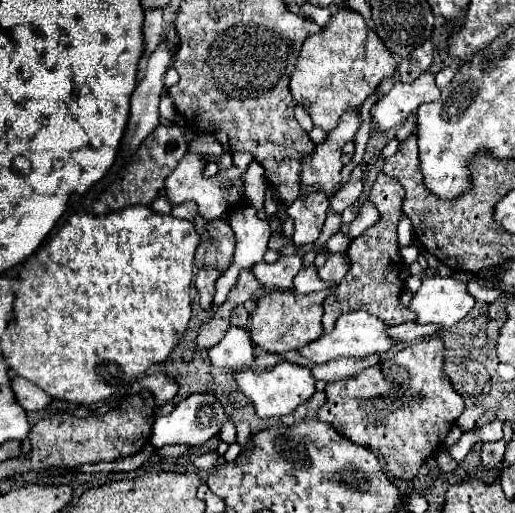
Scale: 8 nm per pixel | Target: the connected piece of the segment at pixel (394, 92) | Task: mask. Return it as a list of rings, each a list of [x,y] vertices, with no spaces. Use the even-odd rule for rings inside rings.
[[[423,73],[413,83],[395,81],[393,89],[379,99],[373,109],[371,117],[377,121],[379,129],[393,129],[401,125],[411,111],[415,111],[421,103],[435,101],[439,97],[439,89],[435,85],[435,77],[431,73]]]

